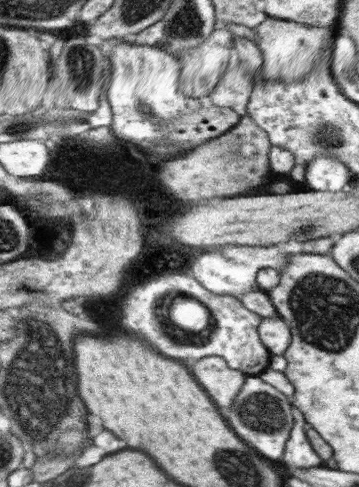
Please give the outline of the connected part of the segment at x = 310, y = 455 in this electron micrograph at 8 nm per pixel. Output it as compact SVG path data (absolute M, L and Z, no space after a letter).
M304 418L294 421L293 423L293 436L288 436L289 448L285 450L285 466L288 468L313 468L321 466L320 457L317 456L316 451L312 448L306 431L303 430L305 424Z

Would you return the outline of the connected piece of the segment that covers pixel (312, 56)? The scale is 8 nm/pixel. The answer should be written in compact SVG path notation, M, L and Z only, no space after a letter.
M268 17L260 26L253 27L255 37L251 39L257 46L261 61L259 63L263 79L283 79L301 81L305 73L311 72L319 59L330 58L334 32L327 28L307 26Z

